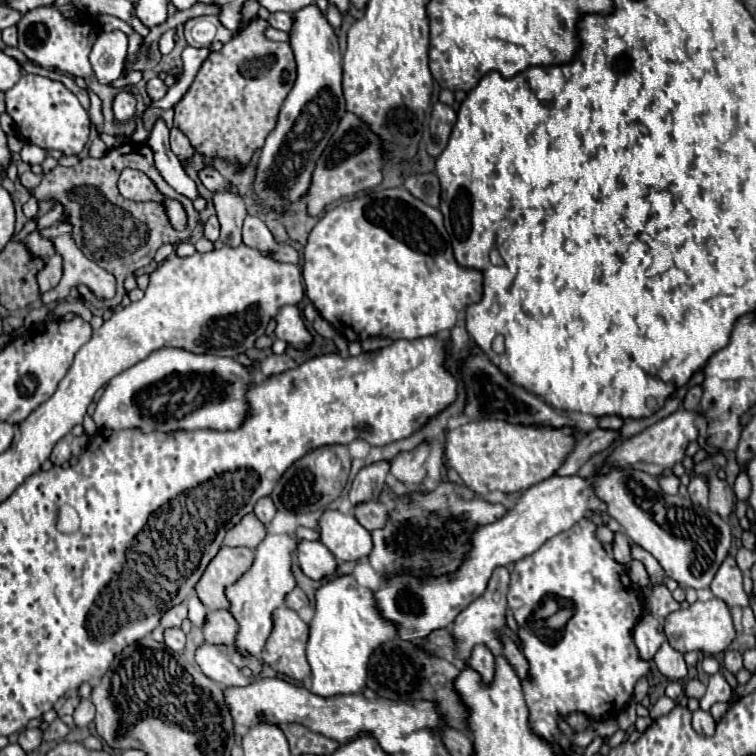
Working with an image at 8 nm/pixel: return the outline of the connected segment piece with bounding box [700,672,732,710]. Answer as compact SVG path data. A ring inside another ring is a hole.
M716 672L716 674L710 676L706 694L704 694L704 698L700 700L700 708L702 708L702 710L710 710L710 706L712 706L714 702L728 702L730 696L732 696L732 688L730 688L728 682L724 680L724 676L722 676L720 672Z

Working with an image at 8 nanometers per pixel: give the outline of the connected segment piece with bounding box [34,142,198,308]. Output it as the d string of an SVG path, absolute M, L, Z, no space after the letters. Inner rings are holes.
M124 142L116 148L110 148L102 158L84 158L80 164L72 166L72 168L64 168L64 166L56 166L54 170L50 170L48 174L44 174L42 182L38 184L38 188L34 190L34 196L38 202L42 200L52 200L54 204L62 206L62 214L66 218L66 222L72 226L72 238L76 242L76 246L84 252L86 258L96 260L98 266L102 266L104 270L110 270L116 276L118 282L118 296L114 296L112 300L96 300L92 292L86 292L86 288L78 286L80 296L96 306L96 308L116 308L126 290L124 290L124 278L126 272L134 274L138 268L150 264L154 260L156 250L170 242L170 244L178 244L190 238L196 222L198 222L198 214L192 206L192 200L178 194L156 170L154 166L154 152L152 148L148 148L148 144L136 144L136 142ZM122 168L140 168L144 174L148 174L154 184L158 186L158 190L166 196L178 198L186 212L188 212L188 226L186 230L178 232L170 226L168 216L164 214L162 206L156 202L134 202L134 200L126 200L118 188L116 188L116 180L120 176Z

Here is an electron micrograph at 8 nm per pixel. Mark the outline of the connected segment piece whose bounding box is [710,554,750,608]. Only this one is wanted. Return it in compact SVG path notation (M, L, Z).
M732 554L726 556L726 560L722 562L722 566L718 568L712 584L710 584L710 590L714 592L716 598L724 600L730 608L732 606L748 606L748 596L742 588L742 572L740 568L736 566L736 560Z

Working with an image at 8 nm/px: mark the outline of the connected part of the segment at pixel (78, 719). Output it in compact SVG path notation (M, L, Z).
M86 698L80 700L78 708L74 710L74 724L76 726L88 726L94 720L94 704Z

